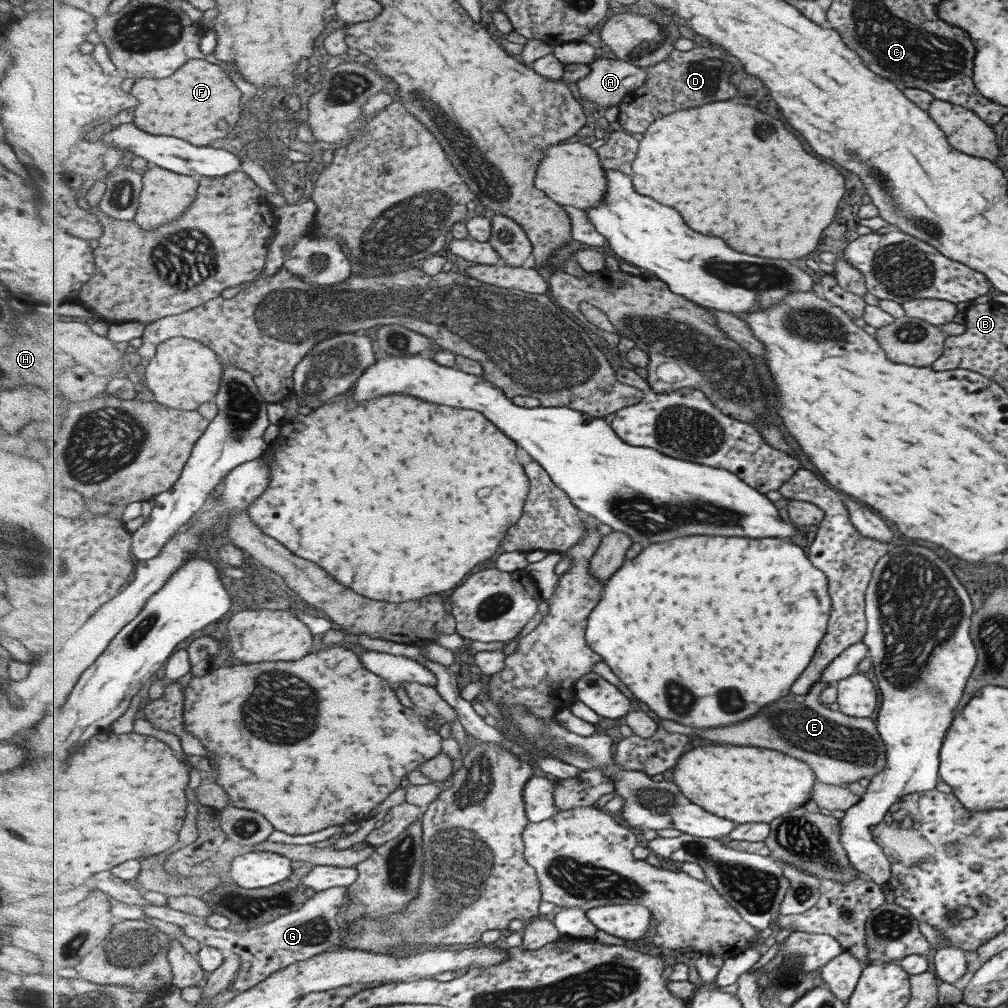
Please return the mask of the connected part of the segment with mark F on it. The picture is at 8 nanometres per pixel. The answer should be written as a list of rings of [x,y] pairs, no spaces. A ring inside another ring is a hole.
[[[193,59],[179,70],[179,74],[173,74],[171,78],[165,80],[149,80],[141,78],[133,86],[135,98],[139,98],[139,106],[134,110],[133,122],[141,128],[147,130],[149,134],[171,134],[174,138],[185,139],[194,143],[195,146],[209,146],[215,140],[226,140],[227,134],[237,126],[241,118],[241,90],[235,86],[235,82],[229,78],[229,74],[205,59]]]

